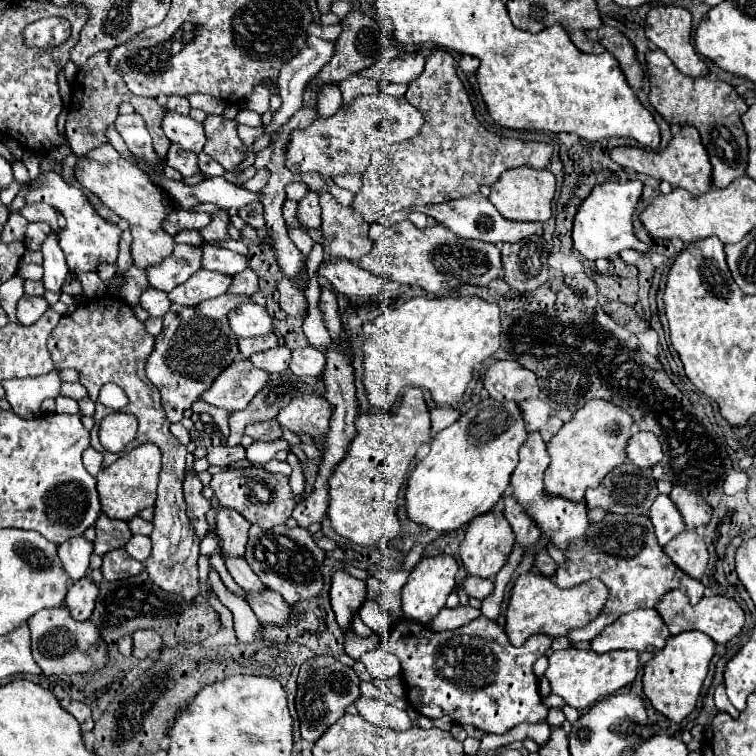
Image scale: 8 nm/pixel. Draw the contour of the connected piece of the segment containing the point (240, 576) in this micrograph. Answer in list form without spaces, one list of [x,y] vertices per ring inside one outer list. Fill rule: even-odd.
[[[226,559],[226,567],[232,575],[232,579],[246,591],[250,593],[264,593],[266,587],[260,583],[260,579],[254,575],[254,571],[248,567],[244,559]]]

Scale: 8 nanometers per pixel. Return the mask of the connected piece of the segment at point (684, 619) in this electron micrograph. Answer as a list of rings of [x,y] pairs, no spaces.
[[[672,589],[670,593],[666,593],[662,601],[656,605],[656,611],[662,615],[672,635],[696,629],[710,635],[718,645],[726,645],[730,639],[734,639],[742,631],[746,621],[742,607],[734,599],[714,595],[714,597],[704,597],[698,605],[690,605],[690,599],[684,589]]]

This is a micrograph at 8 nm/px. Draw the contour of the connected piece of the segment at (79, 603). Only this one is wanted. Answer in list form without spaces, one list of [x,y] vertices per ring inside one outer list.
[[[90,577],[72,583],[66,595],[66,607],[70,615],[78,621],[86,621],[96,607],[96,595],[98,595],[98,585]]]

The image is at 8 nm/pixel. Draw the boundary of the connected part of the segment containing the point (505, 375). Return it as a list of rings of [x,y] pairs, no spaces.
[[[496,361],[486,369],[484,387],[492,399],[524,401],[538,395],[536,375],[516,361]]]

